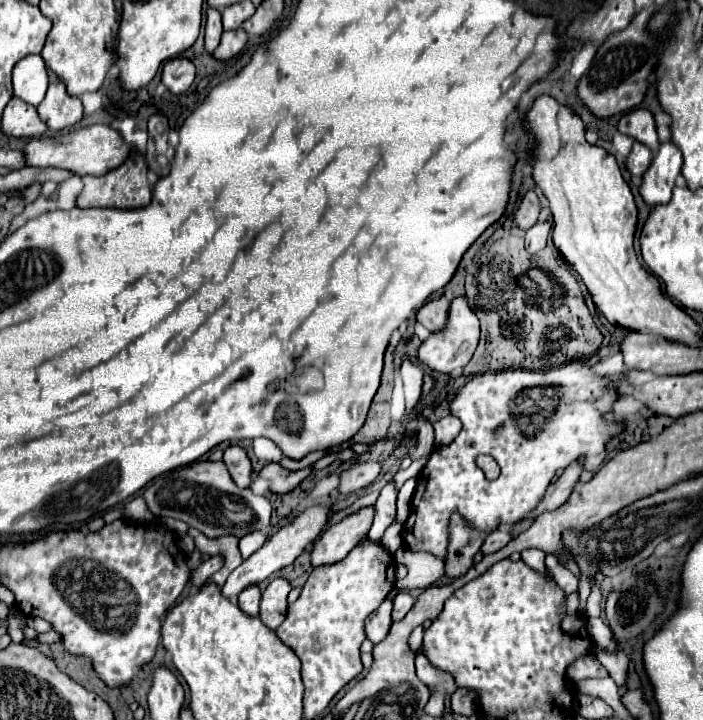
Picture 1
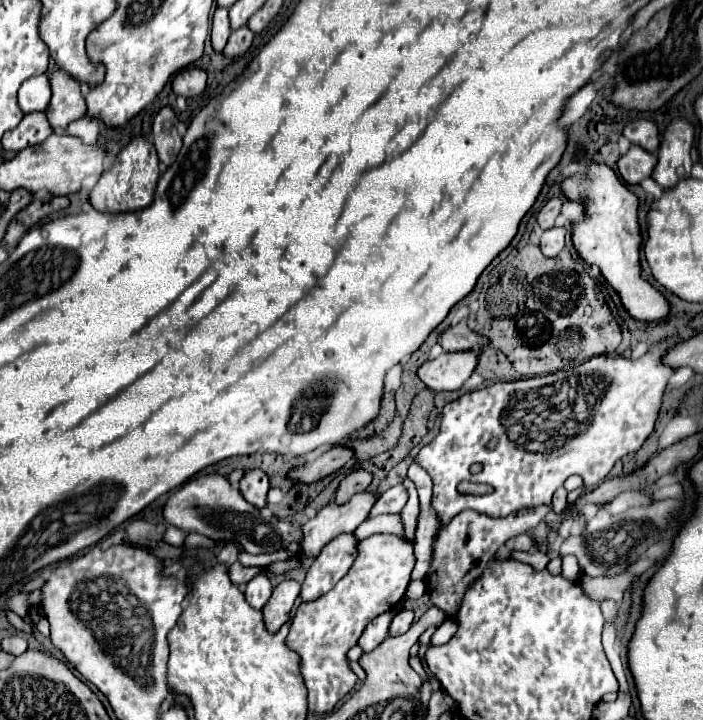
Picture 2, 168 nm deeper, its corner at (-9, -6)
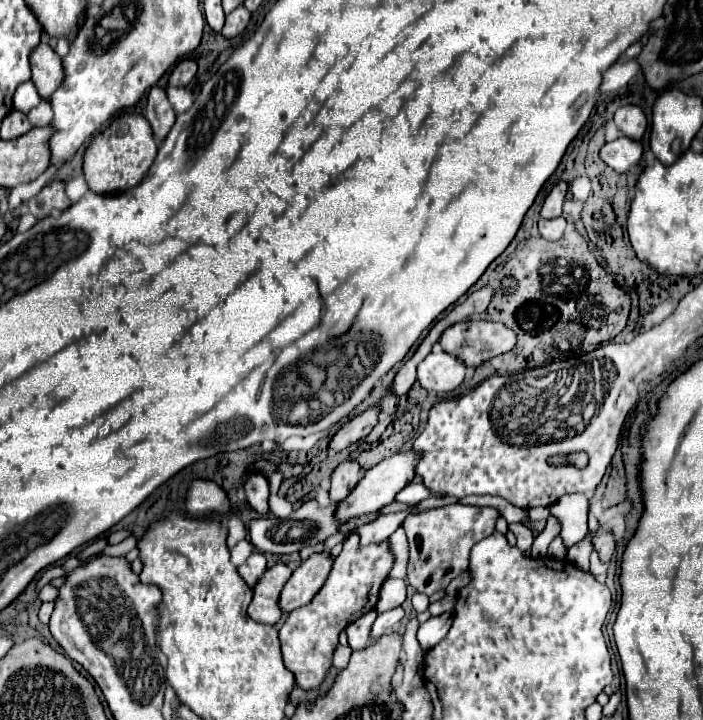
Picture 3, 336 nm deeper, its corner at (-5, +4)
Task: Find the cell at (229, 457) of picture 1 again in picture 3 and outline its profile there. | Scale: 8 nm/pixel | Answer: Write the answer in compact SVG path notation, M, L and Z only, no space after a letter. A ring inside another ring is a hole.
M249 473L249 475L245 477L243 491L245 491L247 503L249 503L259 515L265 515L265 513L269 511L269 505L267 505L269 485L267 485L267 479L265 479L261 473Z

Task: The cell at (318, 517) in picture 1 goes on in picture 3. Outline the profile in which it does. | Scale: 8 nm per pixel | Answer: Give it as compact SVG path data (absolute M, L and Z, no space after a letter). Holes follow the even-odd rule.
M405 451L405 453L395 453L387 459L383 459L381 463L377 463L373 469L369 469L365 473L365 477L357 483L357 487L343 501L337 503L337 509L335 509L333 517L337 521L349 521L349 519L373 513L377 509L383 509L385 505L389 505L395 499L397 491L401 491L411 481L411 477L415 475L415 471L413 471L415 461L417 461L417 453Z

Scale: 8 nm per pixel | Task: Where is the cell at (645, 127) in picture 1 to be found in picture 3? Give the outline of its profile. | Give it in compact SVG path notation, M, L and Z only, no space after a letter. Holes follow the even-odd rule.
M627 105L615 111L615 125L623 131L623 135L639 141L647 131L647 117L639 107Z

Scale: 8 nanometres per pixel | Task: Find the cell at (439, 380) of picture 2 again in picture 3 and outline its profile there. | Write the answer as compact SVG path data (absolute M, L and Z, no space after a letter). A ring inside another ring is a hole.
M433 351L427 355L427 359L417 367L417 379L427 391L453 391L461 385L465 377L467 367L461 359L445 353L445 351Z

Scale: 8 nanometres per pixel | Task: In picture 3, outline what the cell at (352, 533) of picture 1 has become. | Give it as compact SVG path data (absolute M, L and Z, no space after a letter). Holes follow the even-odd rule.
M329 551L313 553L309 559L305 559L291 575L291 579L285 583L281 591L279 605L283 611L293 611L305 603L311 601L311 597L323 587L325 579L329 577L333 567L333 555Z

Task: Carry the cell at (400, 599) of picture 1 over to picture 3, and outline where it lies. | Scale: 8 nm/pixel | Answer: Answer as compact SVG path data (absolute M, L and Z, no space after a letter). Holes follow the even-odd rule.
M395 607L395 609L391 609L391 611L381 613L381 615L377 617L377 621L373 623L373 631L371 631L371 635L373 635L373 637L381 637L381 635L385 635L387 631L391 631L391 627L393 627L395 623L399 623L399 621L403 619L403 615L405 615L403 607Z

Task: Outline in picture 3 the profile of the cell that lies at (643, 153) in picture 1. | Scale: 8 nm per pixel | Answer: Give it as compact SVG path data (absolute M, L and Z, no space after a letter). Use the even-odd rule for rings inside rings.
M619 137L611 143L605 143L601 149L601 159L617 173L627 173L631 167L639 165L641 155L643 155L641 143L629 137Z

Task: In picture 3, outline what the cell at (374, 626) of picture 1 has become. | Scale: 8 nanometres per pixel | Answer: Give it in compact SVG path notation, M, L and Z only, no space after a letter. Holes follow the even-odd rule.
M369 611L365 613L365 617L353 621L353 625L349 625L345 631L347 631L347 637L349 637L349 647L351 649L363 649L367 647L367 641L369 641L369 635L371 635L371 625L373 621L377 619L377 611Z

